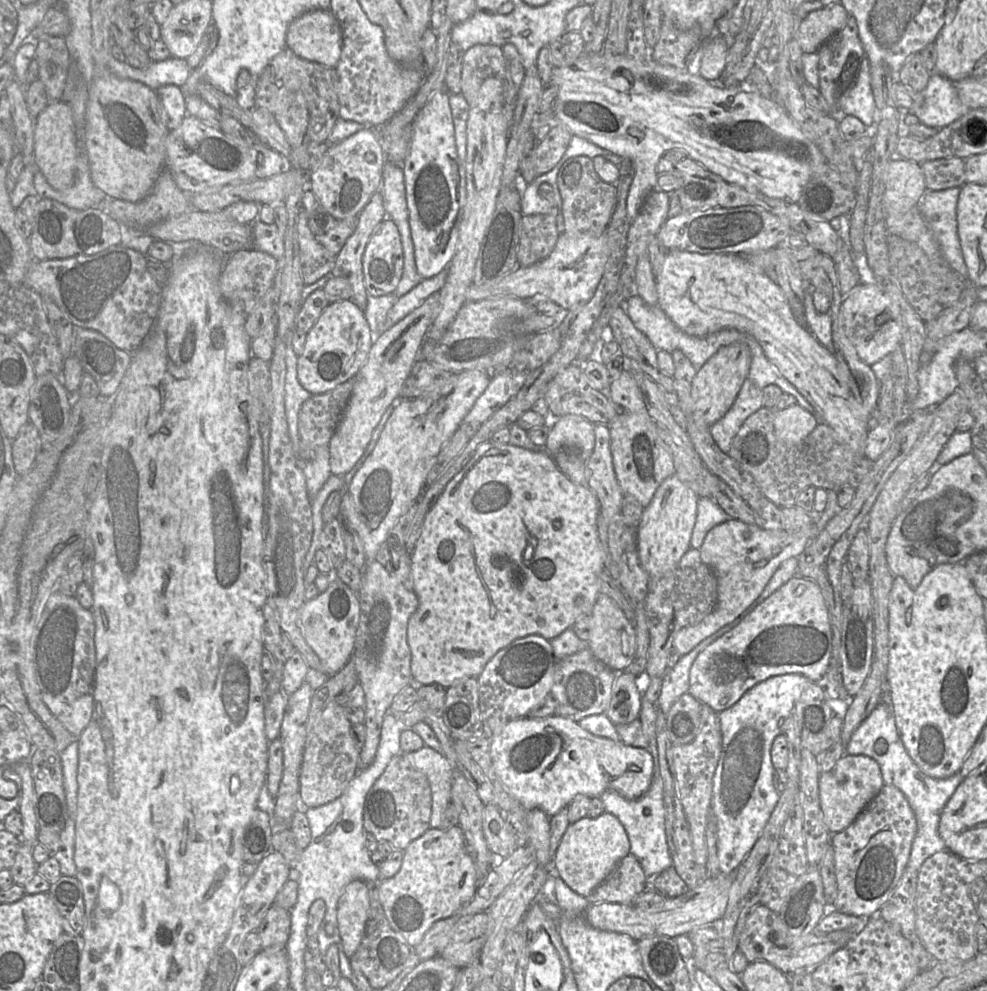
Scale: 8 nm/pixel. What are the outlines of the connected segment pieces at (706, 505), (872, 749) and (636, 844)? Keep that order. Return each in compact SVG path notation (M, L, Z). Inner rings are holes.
M699 498L690 547L700 549L707 533L715 526L729 519L731 519L731 517L712 498Z
M889 690L871 714L859 725L845 745L845 753L864 755L875 760L881 769L884 785L899 789L907 798L917 820L917 831L912 844L906 870L918 871L931 855L947 850L940 837L938 826L941 813L950 797L964 778L955 774L948 778L935 779L925 775L906 751L895 724Z
M656 745L647 749L653 757L654 774L648 791L637 799L627 799L614 790L606 790L600 796L605 811L615 815L624 826L629 842L630 853L633 854L650 880L664 870L673 866L667 837L665 833L665 808L663 802L663 784L658 774L658 753Z

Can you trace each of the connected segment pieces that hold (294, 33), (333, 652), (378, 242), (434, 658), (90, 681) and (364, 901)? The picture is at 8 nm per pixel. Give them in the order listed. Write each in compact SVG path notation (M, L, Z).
M330 9L308 11L289 25L286 43L301 58L336 67L343 44L341 26Z
M336 579L323 593L306 601L300 610L300 624L304 638L320 659L323 672L332 676L351 659L359 627L360 603L354 592L341 580Z
M383 219L373 231L362 256L364 284L373 297L394 294L403 273L400 234L391 219Z
M491 441L481 443L427 514L411 556L413 587L418 598L417 611L408 627L413 679L423 685L436 683L448 689L470 677L478 677L487 662L515 639L534 634L552 640L572 628L579 618L591 615L601 594L599 575L605 568L605 552L598 537L597 516L598 503L593 492L587 486L573 483L545 449L530 450Z
M52 591L42 607L34 631L34 653L44 703L69 733L79 738L90 723L95 704L95 621L92 610L81 606L74 596Z
M362 880L350 882L337 906L337 929L341 945L347 957L351 958L364 935L370 908L369 888Z

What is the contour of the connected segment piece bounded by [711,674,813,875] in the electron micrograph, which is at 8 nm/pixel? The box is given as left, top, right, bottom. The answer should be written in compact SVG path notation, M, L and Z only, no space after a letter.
M783 674L770 677L749 689L732 707L719 712L722 747L712 780L711 812L717 827L717 857L722 875L733 875L745 860L766 826L780 794L773 784L776 771L771 761L774 739L782 734L785 720L792 714L803 690L813 682L800 674Z

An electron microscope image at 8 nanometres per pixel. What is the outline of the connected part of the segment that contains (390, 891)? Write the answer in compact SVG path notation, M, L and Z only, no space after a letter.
M459 825L448 829L429 828L403 852L400 870L393 877L379 882L380 901L391 928L414 948L436 921L452 916L472 900L477 889L477 867Z

